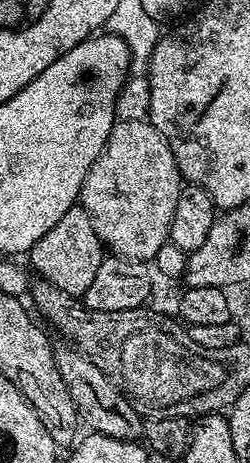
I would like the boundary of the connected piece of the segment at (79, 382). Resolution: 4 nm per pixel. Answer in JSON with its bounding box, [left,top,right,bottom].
[55,345,143,442]

